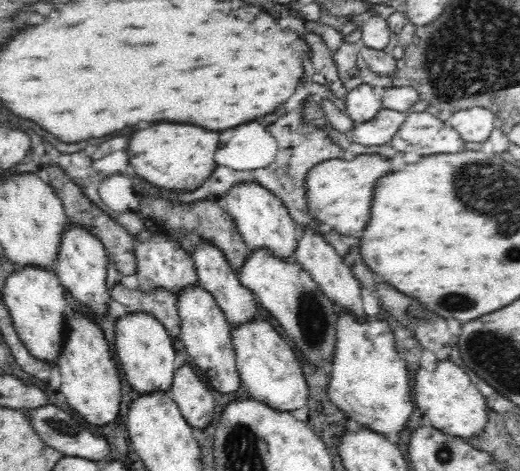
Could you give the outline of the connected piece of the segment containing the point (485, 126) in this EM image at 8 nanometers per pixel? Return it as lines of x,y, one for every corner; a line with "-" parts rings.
473,107
454,112
447,120
466,142
486,143
497,125
496,114
485,107

